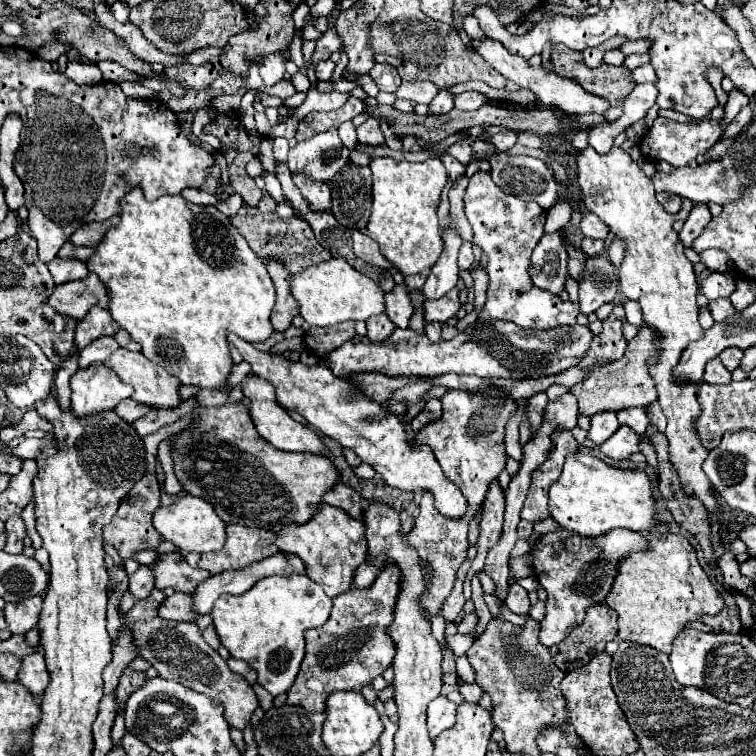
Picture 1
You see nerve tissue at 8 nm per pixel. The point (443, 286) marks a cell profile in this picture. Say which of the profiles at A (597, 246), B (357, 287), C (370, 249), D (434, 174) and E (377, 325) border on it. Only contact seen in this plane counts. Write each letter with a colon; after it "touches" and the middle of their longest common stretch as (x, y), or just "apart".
A: apart
B: apart
C: apart
D: touches (441, 252)
E: apart

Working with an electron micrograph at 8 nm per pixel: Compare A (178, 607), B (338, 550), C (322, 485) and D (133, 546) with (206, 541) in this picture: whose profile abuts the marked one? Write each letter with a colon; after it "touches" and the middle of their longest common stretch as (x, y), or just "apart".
A: apart
B: apart
C: touches (210, 504)
D: touches (154, 527)

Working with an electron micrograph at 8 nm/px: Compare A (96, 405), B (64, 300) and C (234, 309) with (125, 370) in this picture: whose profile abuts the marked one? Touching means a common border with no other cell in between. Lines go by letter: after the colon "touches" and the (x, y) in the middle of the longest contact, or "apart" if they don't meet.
A: touches (118, 378)
B: apart
C: touches (160, 366)

